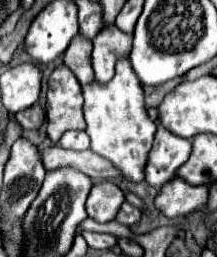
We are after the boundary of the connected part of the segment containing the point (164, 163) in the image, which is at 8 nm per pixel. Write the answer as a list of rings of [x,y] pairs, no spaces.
[[[158,123],[154,145],[148,153],[148,163],[144,167],[146,183],[160,189],[166,181],[174,179],[178,167],[188,161],[190,149],[190,139],[182,139]]]

